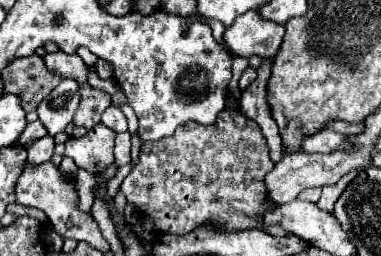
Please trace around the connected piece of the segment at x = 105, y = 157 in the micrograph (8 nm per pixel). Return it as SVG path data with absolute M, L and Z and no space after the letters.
M104 124L94 126L82 138L68 138L66 156L70 156L76 166L96 174L114 162L114 136L116 132L106 128Z

